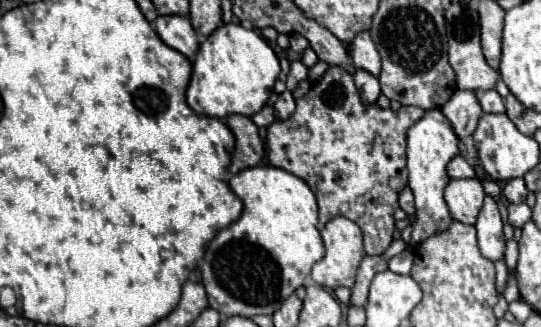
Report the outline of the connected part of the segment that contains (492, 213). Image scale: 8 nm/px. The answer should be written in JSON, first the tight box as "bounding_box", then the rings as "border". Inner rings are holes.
{"bounding_box":[476,195,506,261],"border":[[[486,195],[484,205],[480,209],[480,215],[476,219],[476,231],[478,231],[478,245],[486,259],[498,261],[504,257],[506,241],[502,235],[502,217],[498,211],[498,203],[494,197]]]}

